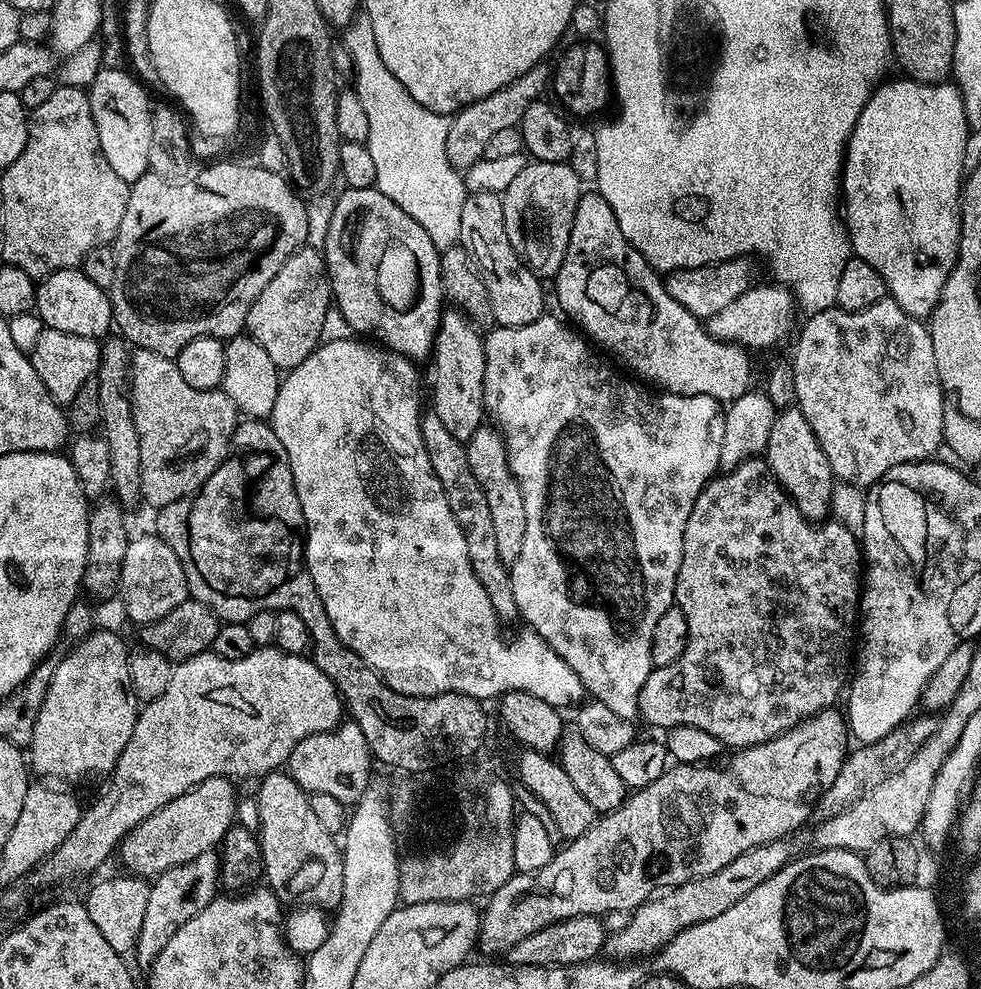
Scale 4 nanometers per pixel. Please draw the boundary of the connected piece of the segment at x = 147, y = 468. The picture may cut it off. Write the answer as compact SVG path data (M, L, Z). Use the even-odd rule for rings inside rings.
M136 348L131 353L130 391L134 430L138 430L140 439L140 494L143 503L159 510L195 493L201 484L208 481L208 475L228 459L232 435L238 423L238 409L223 390L194 390L194 386L187 384L182 374L178 374L173 357L154 354L154 350L145 348Z

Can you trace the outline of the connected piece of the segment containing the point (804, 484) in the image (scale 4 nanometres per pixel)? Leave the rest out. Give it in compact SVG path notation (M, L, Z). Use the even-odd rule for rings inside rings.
M781 407L777 411L774 426L770 426L766 463L807 520L820 522L831 513L834 477L830 462L826 462L826 454L822 454L822 446L818 446L818 438L814 438L814 430L810 430L810 422L806 422L806 414L800 408Z

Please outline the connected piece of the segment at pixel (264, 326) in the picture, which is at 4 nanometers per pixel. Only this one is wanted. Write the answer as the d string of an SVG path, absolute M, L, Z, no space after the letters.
M301 246L293 256L286 258L282 270L278 270L278 274L270 278L266 290L262 290L262 294L258 294L258 298L250 306L246 325L247 335L256 340L258 346L266 350L266 354L270 354L270 362L274 362L276 368L281 370L297 368L299 364L306 362L306 358L315 348L320 347L322 321L326 319L328 309L333 307L333 304L332 286L328 282L328 269L324 266L321 249Z

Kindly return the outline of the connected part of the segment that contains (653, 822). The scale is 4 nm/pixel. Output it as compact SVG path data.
M835 707L827 708L826 711L810 717L809 720L803 720L802 723L794 725L788 732L783 732L772 740L733 751L731 753L732 757L729 758L728 765L725 768L711 768L714 766L708 762L696 764L673 763L654 782L650 782L650 786L635 789L623 804L620 804L612 812L603 813L580 836L571 837L565 843L568 845L561 852L559 849L553 855L552 860L546 862L546 866L542 866L542 870L516 872L506 883L498 886L498 890L487 897L488 905L482 908L480 938L478 941L479 951L482 950L488 955L485 957L496 958L499 957L496 956L499 952L504 952L504 954L511 953L512 949L518 946L518 942L522 942L522 938L530 938L530 934L538 934L538 930L542 930L554 922L562 922L566 918L574 918L575 916L600 918L603 917L604 913L610 911L628 910L632 912L639 908L641 904L645 904L647 900L651 900L657 890L671 890L677 888L680 884L697 880L703 876L709 876L718 870L722 870L722 866L734 862L734 858L738 858L738 854L742 854L754 846L762 846L775 840L791 837L792 831L798 829L807 819L811 819L816 801L830 786L830 782L834 782L834 778L838 778L838 770L844 764L844 757L849 751L850 729L846 723L846 716L843 711L836 711Z

